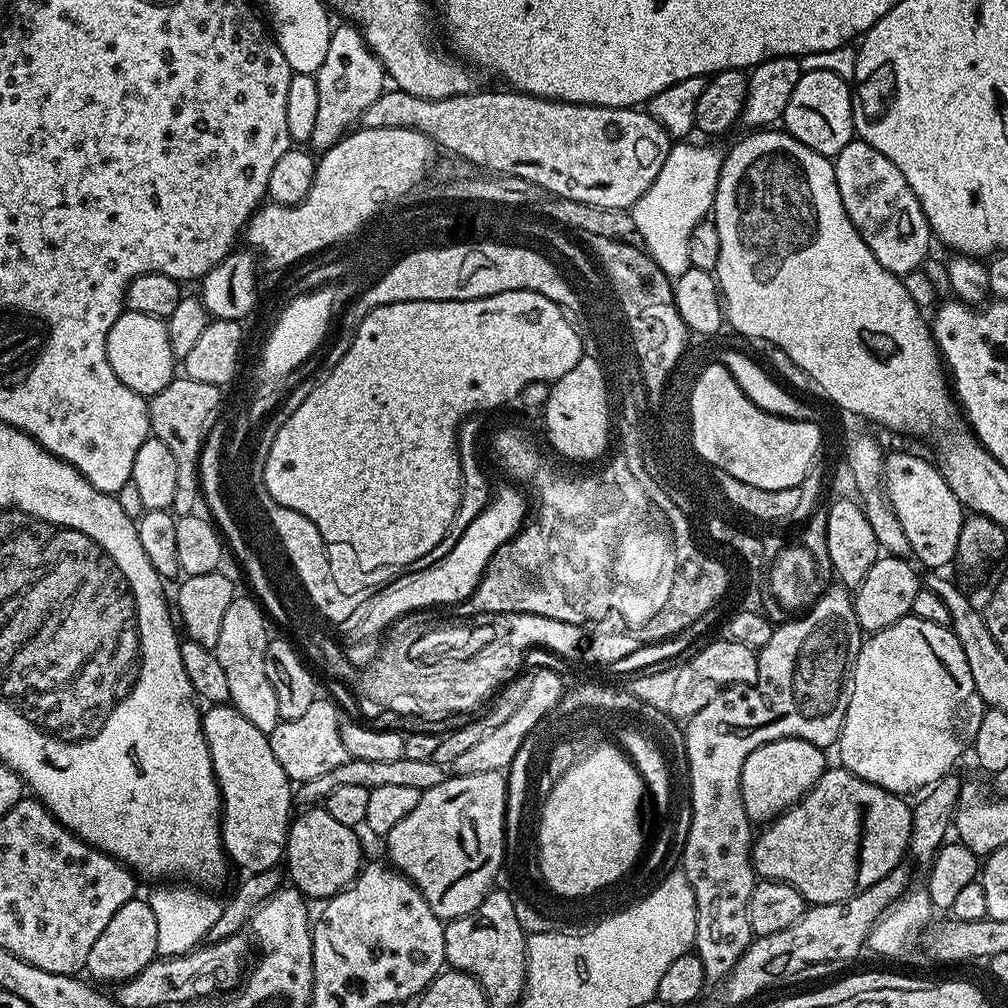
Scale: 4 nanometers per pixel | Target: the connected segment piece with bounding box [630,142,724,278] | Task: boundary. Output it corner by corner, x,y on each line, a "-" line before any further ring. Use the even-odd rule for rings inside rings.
673,143
666,162
662,162
662,170
658,170
658,178
630,209
639,243
669,278
686,274
690,266
691,235
700,223
709,219
724,165
724,152
712,145
715,143
688,143

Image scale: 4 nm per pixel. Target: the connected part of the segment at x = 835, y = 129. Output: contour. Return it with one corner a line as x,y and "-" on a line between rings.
830,70
803,73
798,78
798,86
794,86
794,94
790,94
790,102
786,102
782,128
798,138
798,142
810,146
810,150
834,158
854,139
852,88
849,81

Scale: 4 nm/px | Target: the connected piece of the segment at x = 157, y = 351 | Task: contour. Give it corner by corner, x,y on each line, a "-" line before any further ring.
127,310
121,312
114,326
110,326
106,354
114,374
118,374
121,382
145,398
157,396
173,380
175,372
172,371
178,368
178,358
170,350
167,323
161,317
150,314

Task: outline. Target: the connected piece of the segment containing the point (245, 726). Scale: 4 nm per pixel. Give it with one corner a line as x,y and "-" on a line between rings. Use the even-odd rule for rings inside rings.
231,703
214,704
207,711
202,716
204,737
220,792
294,792
293,781
284,784
288,777
286,770
278,766
278,758
274,758
274,750
270,750
267,735
258,730
258,726
246,722
-
228,768
232,768
232,776
228,776

